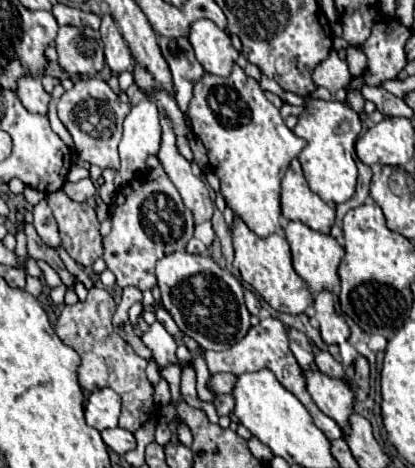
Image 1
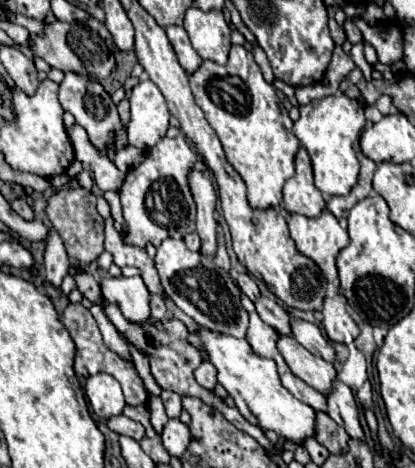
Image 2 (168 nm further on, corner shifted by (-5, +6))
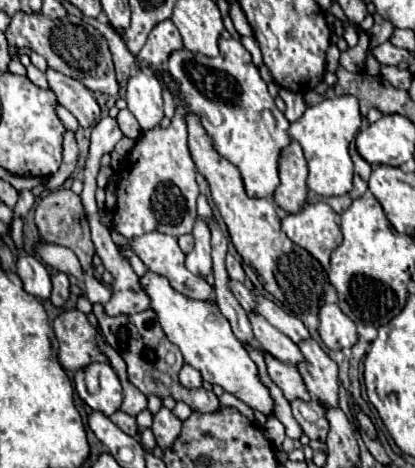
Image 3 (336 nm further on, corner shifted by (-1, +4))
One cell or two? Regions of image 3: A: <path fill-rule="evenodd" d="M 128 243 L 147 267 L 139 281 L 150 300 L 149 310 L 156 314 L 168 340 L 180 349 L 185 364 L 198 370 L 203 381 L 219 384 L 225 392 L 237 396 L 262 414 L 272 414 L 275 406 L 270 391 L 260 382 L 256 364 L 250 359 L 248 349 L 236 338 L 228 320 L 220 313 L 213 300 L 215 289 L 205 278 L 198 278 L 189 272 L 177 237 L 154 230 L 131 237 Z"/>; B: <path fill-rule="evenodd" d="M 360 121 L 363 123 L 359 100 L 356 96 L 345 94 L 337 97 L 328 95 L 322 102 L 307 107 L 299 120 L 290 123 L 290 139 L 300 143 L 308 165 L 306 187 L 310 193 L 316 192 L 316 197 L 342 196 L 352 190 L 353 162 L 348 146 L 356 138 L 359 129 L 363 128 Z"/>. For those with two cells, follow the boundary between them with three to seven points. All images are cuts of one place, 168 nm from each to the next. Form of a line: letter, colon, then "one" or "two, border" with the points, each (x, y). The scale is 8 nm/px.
A: two, border (147, 269), (163, 275), (181, 293), (200, 300), (212, 300)
B: one

